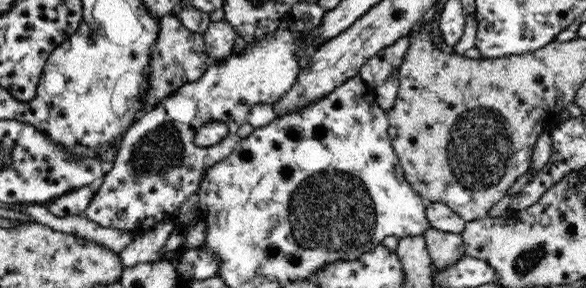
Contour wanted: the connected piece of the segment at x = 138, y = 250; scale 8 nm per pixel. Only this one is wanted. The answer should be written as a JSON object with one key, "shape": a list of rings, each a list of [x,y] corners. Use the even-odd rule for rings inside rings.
{"shape":[[[157,223],[154,227],[136,235],[134,241],[120,253],[122,263],[126,268],[134,267],[142,262],[169,260],[173,252],[162,253],[166,239],[175,223]]]}

